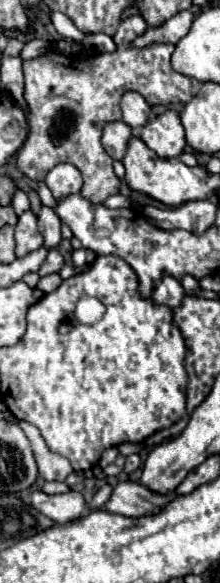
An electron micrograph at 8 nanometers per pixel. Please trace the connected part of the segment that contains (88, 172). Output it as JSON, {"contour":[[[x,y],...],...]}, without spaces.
{"contour":[[[131,16],[121,22],[113,36],[117,50],[113,54],[95,54],[89,58],[63,56],[47,52],[35,60],[23,62],[25,100],[29,104],[29,136],[17,154],[19,170],[31,180],[43,180],[45,174],[61,162],[71,162],[83,174],[83,198],[101,204],[107,196],[119,194],[121,180],[115,176],[111,156],[101,146],[103,124],[121,120],[119,100],[123,92],[139,92],[151,106],[189,102],[201,88],[195,78],[173,70],[173,44],[153,44],[143,50],[131,48],[131,40],[143,34],[145,20]]]}

